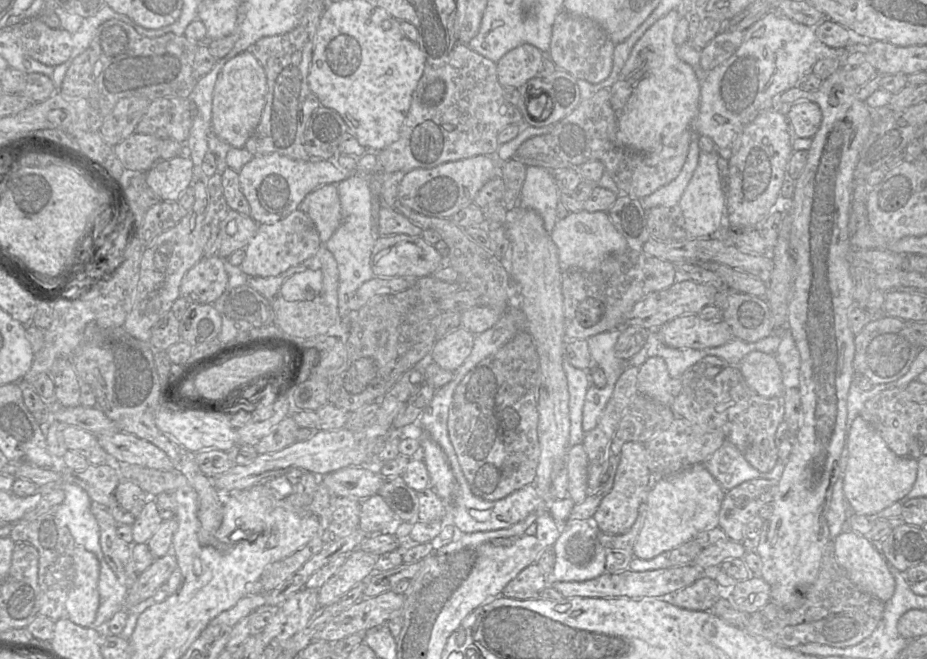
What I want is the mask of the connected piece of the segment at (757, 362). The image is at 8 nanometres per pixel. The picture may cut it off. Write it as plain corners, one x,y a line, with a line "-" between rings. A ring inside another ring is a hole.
761,351
750,352
738,368
749,387
759,395
765,397
784,395
782,371
775,355

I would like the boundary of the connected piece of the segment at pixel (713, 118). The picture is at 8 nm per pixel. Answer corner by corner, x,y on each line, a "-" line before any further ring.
771,11
744,31
741,46
727,61
706,72
701,67
700,50
689,44
677,47
678,57
689,64
700,84
700,103
692,122
692,137
686,161
679,175
651,195
639,199
645,210
657,207
678,206
698,165
698,135
713,140
718,149
731,148
738,134
761,112
777,105
779,96
792,88
806,74
812,73
814,64
825,58
841,59
850,52
866,52
868,44
851,44
844,48
830,48
816,36
814,28
797,23

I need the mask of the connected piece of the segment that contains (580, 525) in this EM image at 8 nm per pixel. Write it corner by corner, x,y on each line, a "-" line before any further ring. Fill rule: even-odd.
566,521
562,532
553,545
556,554
554,568
547,574
549,584
556,582
581,582
595,579
606,572
606,555
608,550
598,540
599,530
592,521

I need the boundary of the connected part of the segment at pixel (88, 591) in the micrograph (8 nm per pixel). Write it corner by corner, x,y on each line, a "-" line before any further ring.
82,546
73,552
75,574
66,600
67,618
73,623
89,627
99,608
100,564
97,556

